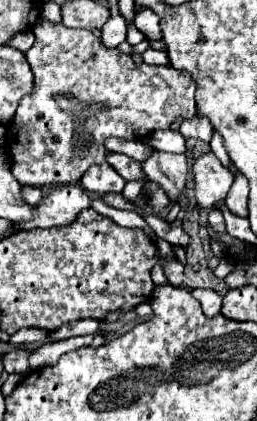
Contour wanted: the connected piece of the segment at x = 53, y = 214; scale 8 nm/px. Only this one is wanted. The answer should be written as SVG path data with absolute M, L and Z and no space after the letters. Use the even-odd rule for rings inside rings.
M78 184L60 186L50 196L42 198L36 204L36 220L20 222L20 230L32 228L52 228L52 226L66 226L76 220L76 216L90 208L90 196Z

